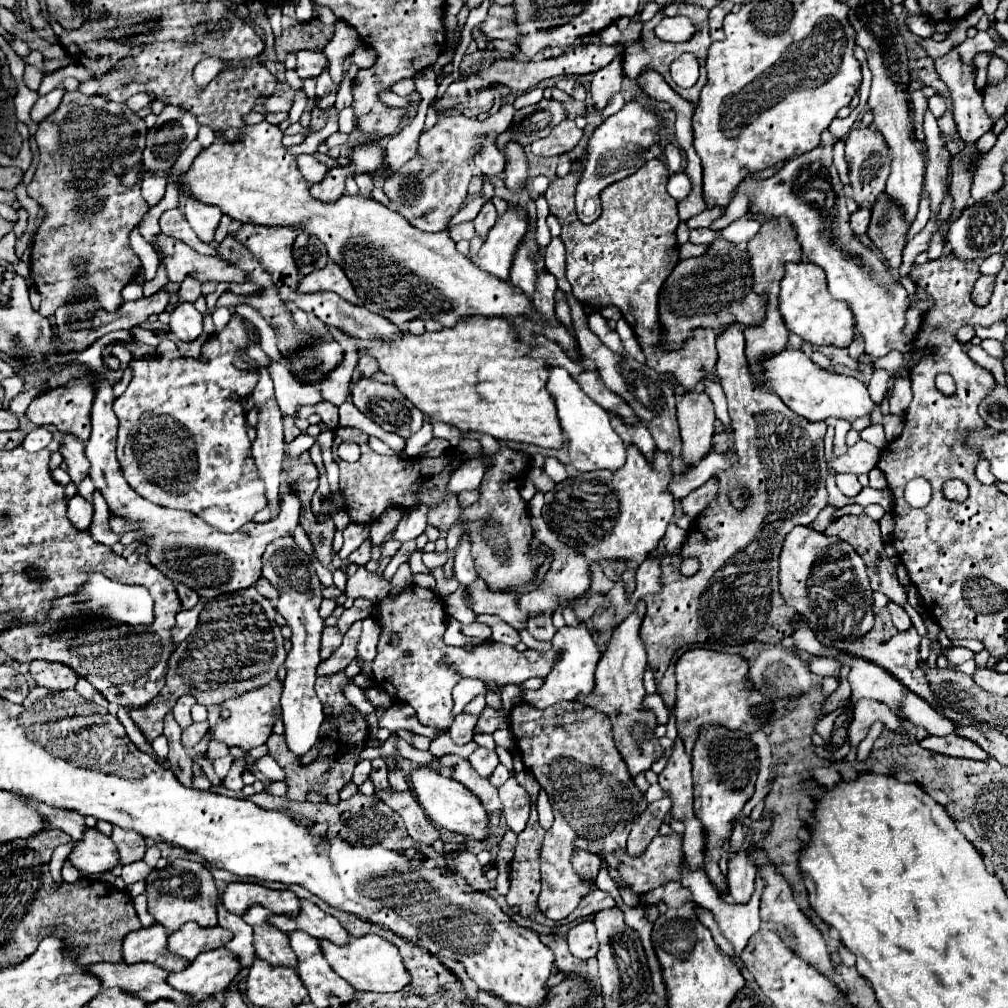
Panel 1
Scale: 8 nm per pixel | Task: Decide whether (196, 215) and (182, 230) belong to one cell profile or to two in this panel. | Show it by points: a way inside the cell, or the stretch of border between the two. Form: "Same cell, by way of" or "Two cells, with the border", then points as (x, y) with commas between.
Two cells, with the border (184, 212), (189, 225), (191, 225), (197, 237), (203, 243), (211, 244), (215, 241)

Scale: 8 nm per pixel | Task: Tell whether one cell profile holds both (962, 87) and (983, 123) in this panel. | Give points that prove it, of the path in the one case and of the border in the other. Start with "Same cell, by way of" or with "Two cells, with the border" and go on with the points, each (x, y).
Same cell, by way of (974, 104)

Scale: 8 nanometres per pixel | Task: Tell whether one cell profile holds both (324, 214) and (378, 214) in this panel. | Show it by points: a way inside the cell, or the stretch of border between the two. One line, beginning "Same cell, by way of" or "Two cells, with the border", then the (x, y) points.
Same cell, by way of (369, 209)

